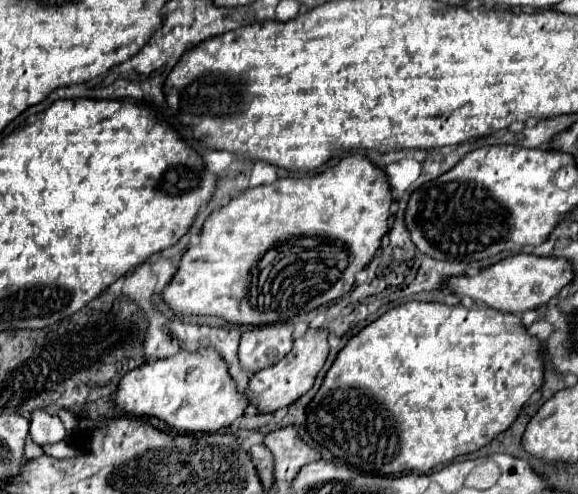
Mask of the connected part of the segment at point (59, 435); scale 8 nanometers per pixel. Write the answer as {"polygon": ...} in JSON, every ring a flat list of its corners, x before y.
{"polygon":[[34,409,32,419,30,419,30,435,34,443,46,445,46,443,64,441,66,431,58,415,44,411,44,409]]}

